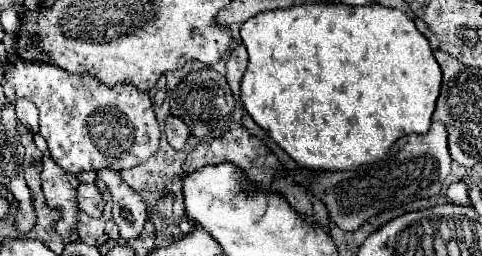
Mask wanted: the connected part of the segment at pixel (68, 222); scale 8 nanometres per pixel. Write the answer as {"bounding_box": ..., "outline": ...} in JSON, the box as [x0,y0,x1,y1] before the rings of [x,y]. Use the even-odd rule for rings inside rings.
{"bounding_box":[42,153,80,237],"outline":[[[50,153],[42,157],[42,189],[46,195],[46,203],[50,207],[60,209],[62,219],[56,223],[56,233],[60,237],[70,237],[76,229],[80,209],[76,205],[76,185],[80,181],[76,175],[64,171],[56,165]]]}

